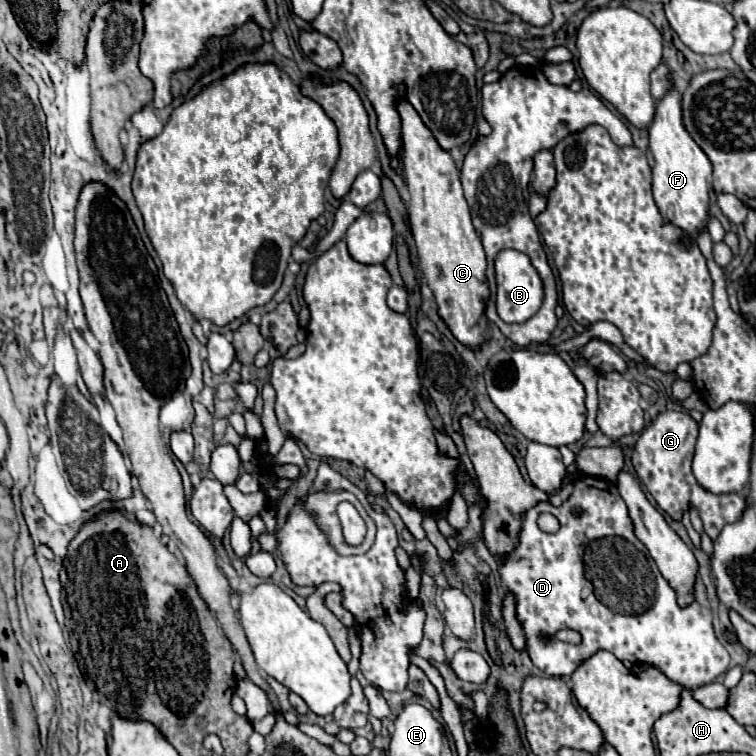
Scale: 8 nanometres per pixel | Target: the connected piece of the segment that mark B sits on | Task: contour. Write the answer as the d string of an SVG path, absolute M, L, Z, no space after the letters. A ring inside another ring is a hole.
M501 250L495 258L495 278L497 278L497 314L503 322L519 324L525 322L539 310L543 302L543 284L537 270L531 266L529 258L517 250Z

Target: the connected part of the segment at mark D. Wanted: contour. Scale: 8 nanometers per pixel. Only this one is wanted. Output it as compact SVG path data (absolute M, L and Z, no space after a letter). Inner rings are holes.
M581 474L581 478L573 482L573 492L569 500L565 500L561 506L553 506L551 502L543 500L527 510L523 514L519 530L519 544L515 546L515 550L511 550L511 554L503 554L503 558L497 558L497 566L505 590L515 598L515 616L527 638L529 658L547 676L569 676L585 658L589 658L597 650L609 650L623 662L647 662L667 674L667 678L679 682L683 688L689 690L709 684L717 676L727 672L729 652L723 648L713 632L711 610L703 608L699 602L679 606L675 590L661 576L653 558L647 554L647 548L635 538L627 506L619 496L615 484L609 484L603 478ZM541 512L549 512L559 520L561 526L555 534L539 530L537 518ZM593 540L595 570L593 574L587 574L583 554ZM565 628L579 632L583 638L581 644L569 644L553 638L559 630ZM539 632L547 634L549 642L543 642L539 638Z

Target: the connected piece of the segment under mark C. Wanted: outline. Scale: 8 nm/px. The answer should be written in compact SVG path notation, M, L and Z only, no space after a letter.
M397 86L399 102L397 112L401 116L403 138L403 164L405 184L409 190L409 226L419 250L421 270L435 294L439 314L449 324L453 336L471 346L481 348L485 342L485 302L489 298L489 286L485 280L485 252L481 240L471 224L469 206L463 196L459 170L447 150L435 142L431 130L419 118L417 110L407 102L407 86Z

